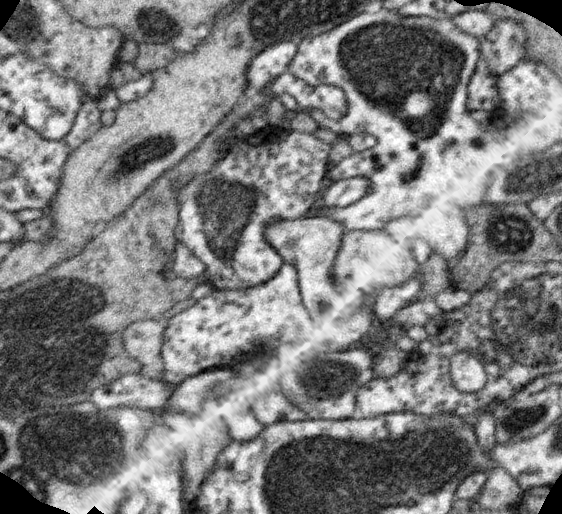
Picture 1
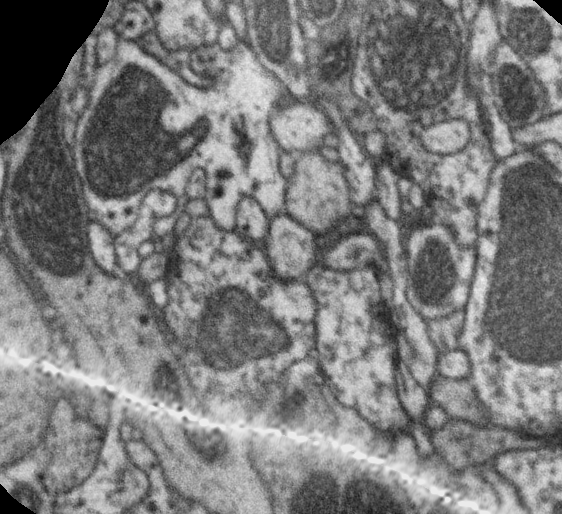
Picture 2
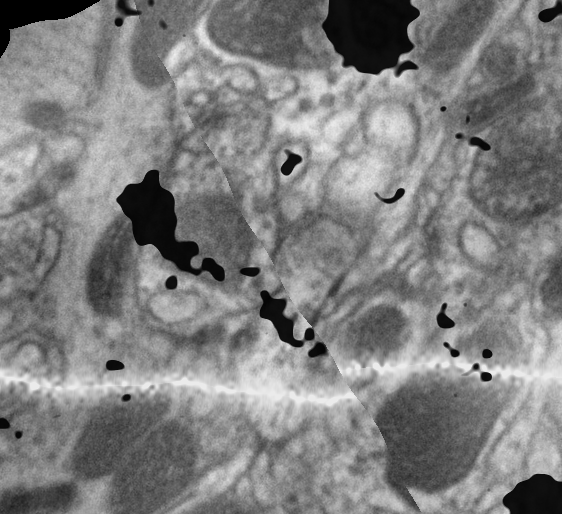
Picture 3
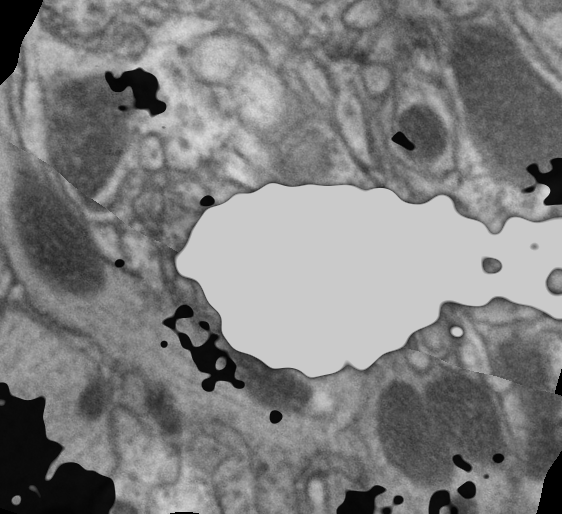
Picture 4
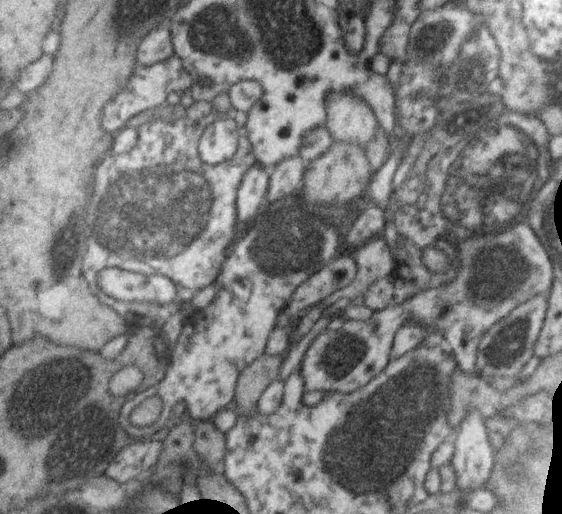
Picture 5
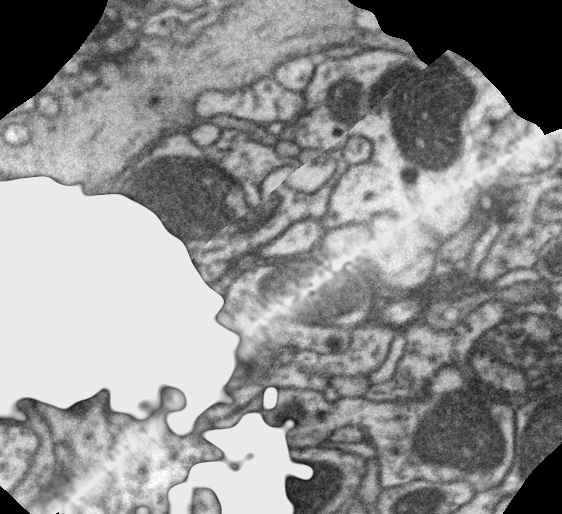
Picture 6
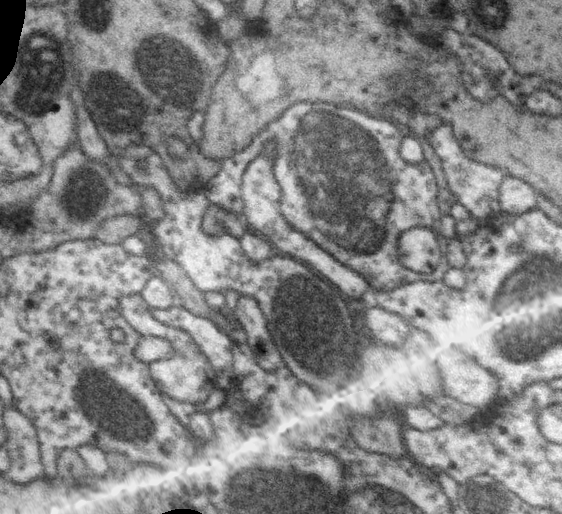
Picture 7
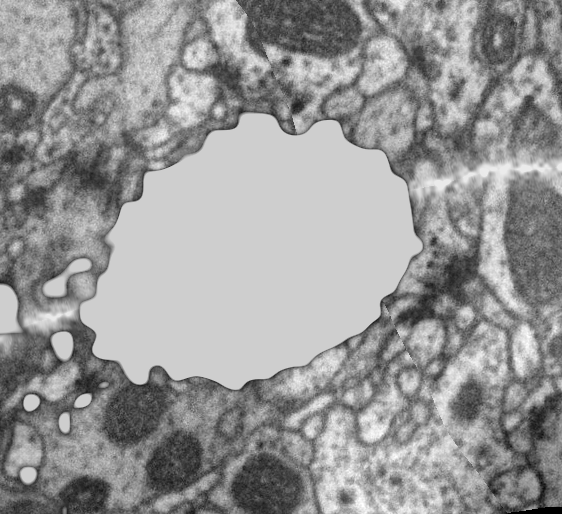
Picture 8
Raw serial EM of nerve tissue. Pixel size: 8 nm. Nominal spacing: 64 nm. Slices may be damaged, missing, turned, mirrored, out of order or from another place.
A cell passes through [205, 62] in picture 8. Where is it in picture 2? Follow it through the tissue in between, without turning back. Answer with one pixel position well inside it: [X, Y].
[102, 243]

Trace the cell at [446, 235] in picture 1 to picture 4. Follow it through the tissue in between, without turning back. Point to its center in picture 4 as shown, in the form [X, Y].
[214, 60]

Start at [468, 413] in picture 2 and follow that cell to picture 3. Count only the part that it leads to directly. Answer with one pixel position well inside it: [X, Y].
[320, 442]

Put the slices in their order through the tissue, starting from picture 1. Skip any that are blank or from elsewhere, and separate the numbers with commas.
1, 2, 3, 4, 5, 6, 7, 8

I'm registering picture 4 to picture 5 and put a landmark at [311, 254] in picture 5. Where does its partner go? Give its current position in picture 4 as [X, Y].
[322, 132]

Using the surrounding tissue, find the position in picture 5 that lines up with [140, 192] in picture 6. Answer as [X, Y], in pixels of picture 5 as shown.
[107, 230]

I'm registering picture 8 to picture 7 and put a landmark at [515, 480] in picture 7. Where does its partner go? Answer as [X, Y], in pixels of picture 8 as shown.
[474, 17]

